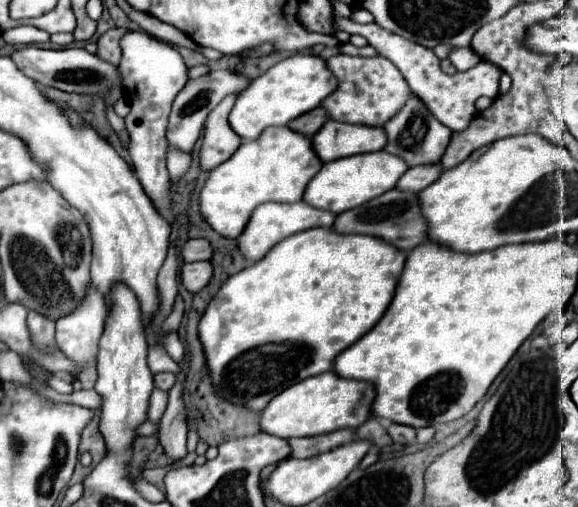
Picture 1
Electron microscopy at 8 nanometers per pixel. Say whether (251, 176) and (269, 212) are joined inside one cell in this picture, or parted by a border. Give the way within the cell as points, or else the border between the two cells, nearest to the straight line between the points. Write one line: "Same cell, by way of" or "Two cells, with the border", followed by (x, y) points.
Two cells, with the border (236, 240), (242, 235), (243, 229), (251, 218), (251, 213), (259, 205), (268, 202), (296, 203), (302, 200)

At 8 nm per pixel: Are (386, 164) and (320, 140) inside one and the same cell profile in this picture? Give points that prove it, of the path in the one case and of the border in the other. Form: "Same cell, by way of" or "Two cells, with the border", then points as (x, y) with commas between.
Two cells, with the border (324, 164), (329, 161), (342, 159), (343, 157), (352, 157), (361, 153), (383, 150)

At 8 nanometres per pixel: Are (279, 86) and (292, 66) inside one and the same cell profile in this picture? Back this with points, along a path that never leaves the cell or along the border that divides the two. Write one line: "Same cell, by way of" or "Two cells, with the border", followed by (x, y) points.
Same cell, by way of (283, 70)

